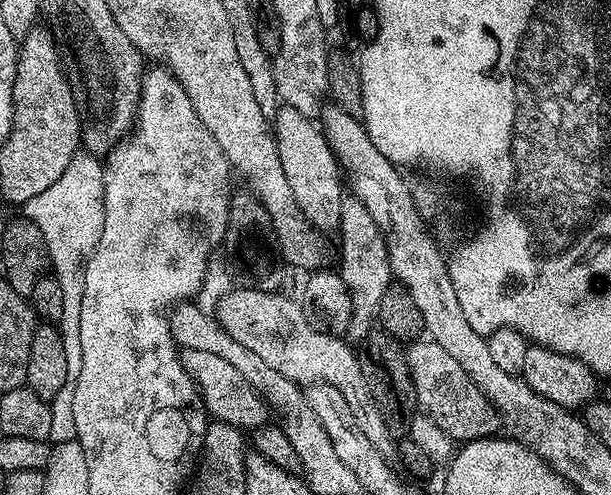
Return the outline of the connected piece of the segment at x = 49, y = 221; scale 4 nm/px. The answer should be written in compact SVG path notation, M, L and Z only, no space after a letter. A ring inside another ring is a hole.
M79 153L72 157L68 169L56 185L48 185L40 197L32 197L32 201L24 204L25 218L30 219L40 229L40 233L46 242L49 262L52 264L52 275L56 278L56 286L63 290L64 311L61 322L70 327L61 328L65 360L70 359L70 379L74 375L80 375L80 361L82 360L82 350L80 349L80 329L77 327L80 321L80 301L84 297L84 273L86 272L86 262L90 260L90 254L96 249L100 241L100 233L104 229L104 185L102 184L102 163L99 156L89 153Z

